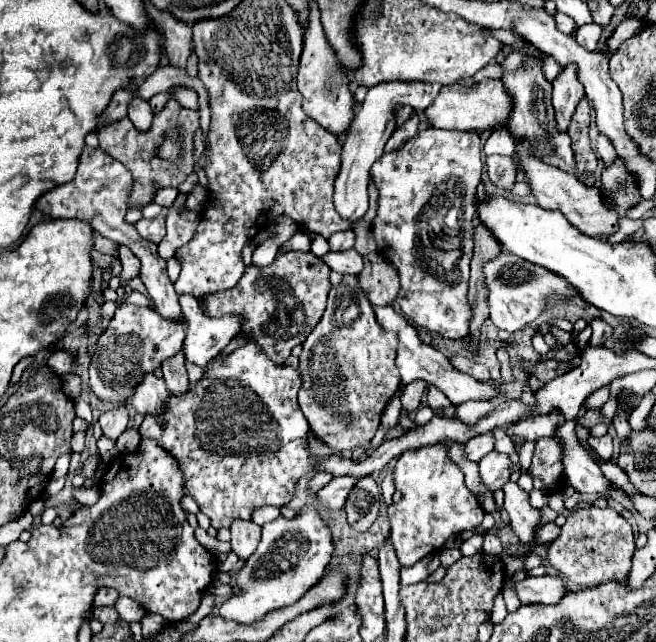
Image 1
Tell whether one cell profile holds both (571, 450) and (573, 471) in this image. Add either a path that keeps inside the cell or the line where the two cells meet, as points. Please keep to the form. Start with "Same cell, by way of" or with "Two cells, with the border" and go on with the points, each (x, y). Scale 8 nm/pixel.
Same cell, by way of (575, 461)

